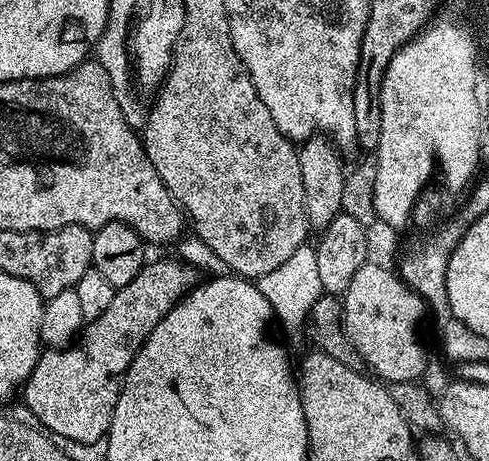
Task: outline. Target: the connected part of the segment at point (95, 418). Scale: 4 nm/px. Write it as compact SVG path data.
M163 258L160 262L148 261L141 268L141 272L137 272L137 276L129 280L129 284L118 287L109 308L105 308L101 316L86 323L81 337L70 348L47 348L40 353L39 363L21 387L21 402L36 414L37 420L45 428L51 429L58 436L80 441L81 444L93 444L107 437L129 364L133 364L137 352L145 344L153 328L157 328L159 321L197 285L195 267L172 258Z

